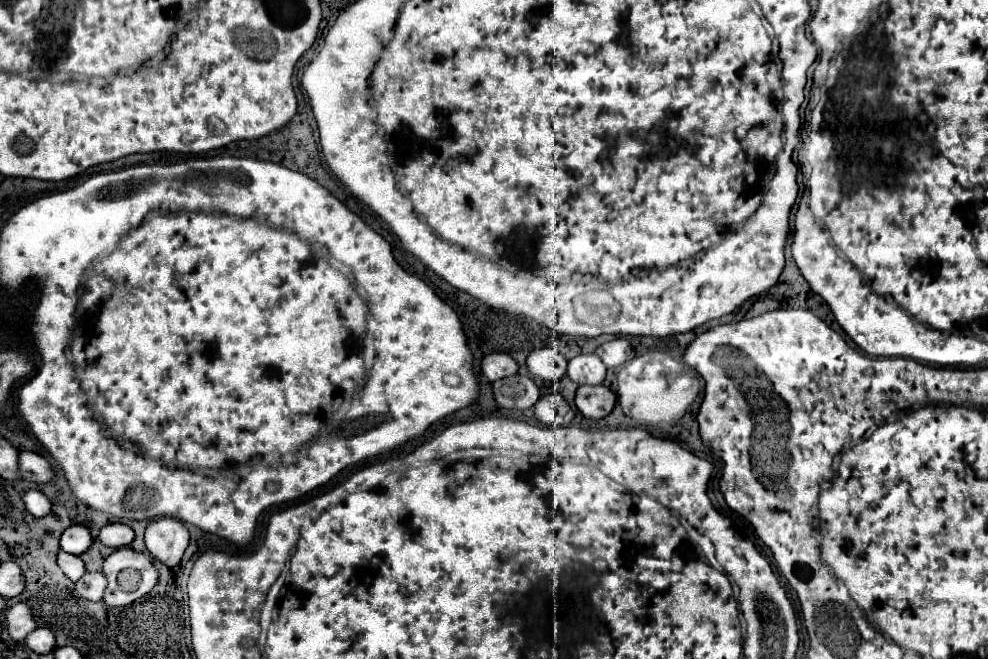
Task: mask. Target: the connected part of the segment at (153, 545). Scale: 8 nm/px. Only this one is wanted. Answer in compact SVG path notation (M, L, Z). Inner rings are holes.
M172 517L154 519L146 529L146 549L166 567L176 567L188 547L186 527Z

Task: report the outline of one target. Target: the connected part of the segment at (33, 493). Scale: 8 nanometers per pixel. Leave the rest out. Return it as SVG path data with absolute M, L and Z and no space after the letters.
M30 489L30 491L22 493L22 501L24 501L26 509L28 509L34 517L44 517L44 515L50 513L50 509L52 509L48 497L46 497L42 491L36 491L36 489Z

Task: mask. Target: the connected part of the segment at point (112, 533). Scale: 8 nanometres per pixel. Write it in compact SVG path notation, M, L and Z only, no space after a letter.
M110 523L106 527L100 529L100 535L98 539L106 545L106 547L112 547L112 549L122 549L122 547L128 547L134 539L134 531L124 525L124 523Z

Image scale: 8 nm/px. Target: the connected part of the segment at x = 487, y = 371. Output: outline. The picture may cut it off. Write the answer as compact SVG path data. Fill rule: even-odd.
M494 353L494 355L486 355L482 359L482 375L490 383L516 375L516 373L518 373L518 363L506 353Z

